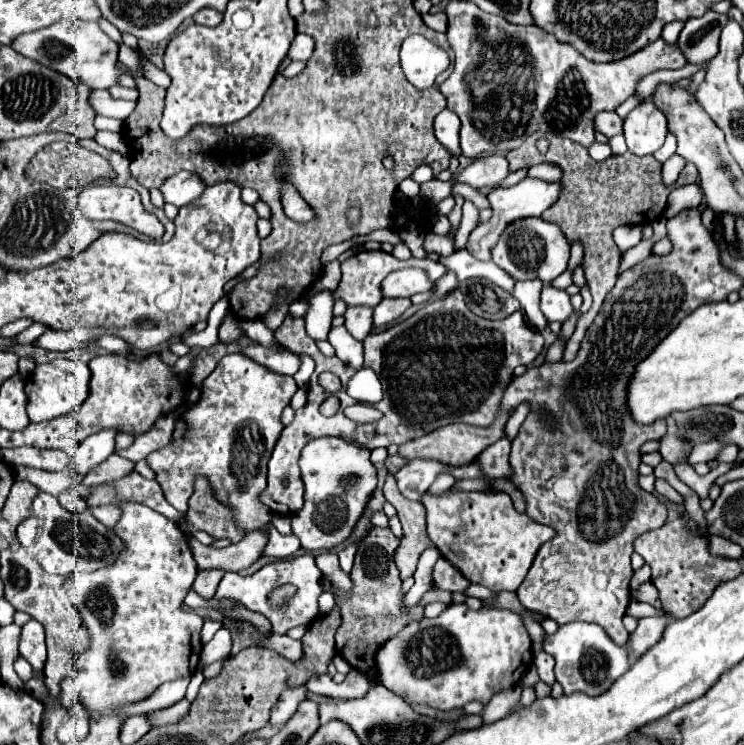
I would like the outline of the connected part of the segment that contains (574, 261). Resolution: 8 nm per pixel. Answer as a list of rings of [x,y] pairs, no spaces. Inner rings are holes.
[[[576,240],[576,242],[572,242],[572,256],[570,256],[570,264],[568,266],[574,270],[582,262],[582,258],[584,258],[584,246],[582,246],[580,240]]]

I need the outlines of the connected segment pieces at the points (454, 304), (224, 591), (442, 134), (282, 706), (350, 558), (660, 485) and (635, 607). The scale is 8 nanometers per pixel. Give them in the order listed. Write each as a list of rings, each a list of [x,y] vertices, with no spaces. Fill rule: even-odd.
[[[454,290],[452,294],[440,300],[432,300],[424,304],[408,320],[384,332],[374,332],[366,336],[364,368],[372,368],[384,386],[382,402],[374,404],[374,408],[378,408],[384,416],[372,424],[358,424],[346,418],[342,412],[342,408],[356,404],[344,390],[346,382],[356,374],[356,370],[344,364],[342,360],[338,360],[336,356],[326,358],[316,348],[316,342],[304,332],[304,320],[294,320],[294,316],[290,314],[282,322],[282,326],[274,332],[274,338],[290,352],[306,354],[316,362],[316,370],[308,384],[308,394],[314,394],[314,402],[306,404],[302,432],[300,432],[300,410],[298,410],[292,424],[282,430],[276,442],[276,448],[268,462],[268,486],[260,496],[262,504],[266,504],[272,514],[284,514],[284,516],[296,514],[304,504],[302,502],[304,484],[302,478],[298,476],[298,452],[308,440],[314,438],[314,430],[374,450],[380,446],[388,448],[390,444],[404,444],[408,440],[420,438],[436,428],[454,422],[490,426],[496,416],[498,404],[502,400],[502,394],[498,394],[498,386],[506,388],[512,378],[512,370],[520,364],[530,364],[544,346],[542,334],[526,324],[522,312],[514,312],[504,320],[484,320],[472,314],[464,304],[462,292]],[[324,370],[338,374],[338,378],[342,380],[342,390],[336,392],[336,396],[342,400],[342,408],[332,418],[326,418],[318,412],[320,404],[328,394],[316,384],[316,376]],[[284,476],[288,478],[288,486],[282,486]]]
[[[302,554],[302,556],[296,556],[292,560],[272,562],[264,568],[260,568],[258,572],[254,572],[252,576],[242,576],[238,572],[224,572],[224,576],[218,584],[218,590],[216,590],[216,598],[236,598],[238,602],[246,604],[248,610],[264,614],[270,620],[272,630],[276,634],[286,634],[290,628],[306,626],[318,616],[318,598],[322,594],[322,582],[320,580],[322,580],[322,572],[318,570],[314,556]],[[282,584],[294,584],[298,588],[298,592],[290,600],[288,608],[272,608],[268,604],[268,594],[270,594],[270,590],[274,590]]]
[[[444,110],[434,118],[434,132],[438,142],[450,150],[452,156],[462,156],[460,148],[460,120],[452,110]]]
[[[304,684],[300,688],[288,688],[288,690],[284,690],[282,696],[278,698],[276,706],[270,712],[270,724],[284,726],[290,720],[290,716],[294,716],[298,704],[302,700],[306,700],[306,698],[308,698],[308,688]]]
[[[350,546],[350,548],[344,548],[338,556],[340,556],[340,568],[348,574],[352,570],[352,562],[354,562],[354,552],[356,552],[356,546]]]
[[[656,480],[656,492],[666,496],[668,500],[672,500],[676,504],[678,504],[678,500],[682,500],[682,496],[678,496],[678,492],[674,492],[674,488],[670,488],[670,484],[664,480]]]
[[[632,602],[630,606],[628,606],[628,610],[626,610],[630,616],[634,616],[634,618],[644,618],[644,616],[662,616],[662,614],[666,614],[662,608],[654,608],[654,606],[650,606],[650,604],[642,604],[642,602]]]

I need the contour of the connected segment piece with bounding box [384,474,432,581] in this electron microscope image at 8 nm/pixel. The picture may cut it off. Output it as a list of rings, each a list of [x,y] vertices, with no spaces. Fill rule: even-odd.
[[[388,474],[386,478],[384,496],[398,510],[398,518],[404,528],[404,538],[394,555],[394,561],[400,568],[400,578],[404,581],[414,574],[420,554],[432,546],[430,538],[426,536],[426,514],[420,502],[406,500],[398,492],[396,480],[392,474]]]

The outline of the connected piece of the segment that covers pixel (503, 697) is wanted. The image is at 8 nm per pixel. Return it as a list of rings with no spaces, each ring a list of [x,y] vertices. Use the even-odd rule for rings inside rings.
[[[514,686],[512,690],[506,690],[502,694],[496,694],[482,710],[482,716],[484,716],[484,724],[488,722],[494,722],[494,720],[500,720],[504,718],[520,700],[520,686]]]

